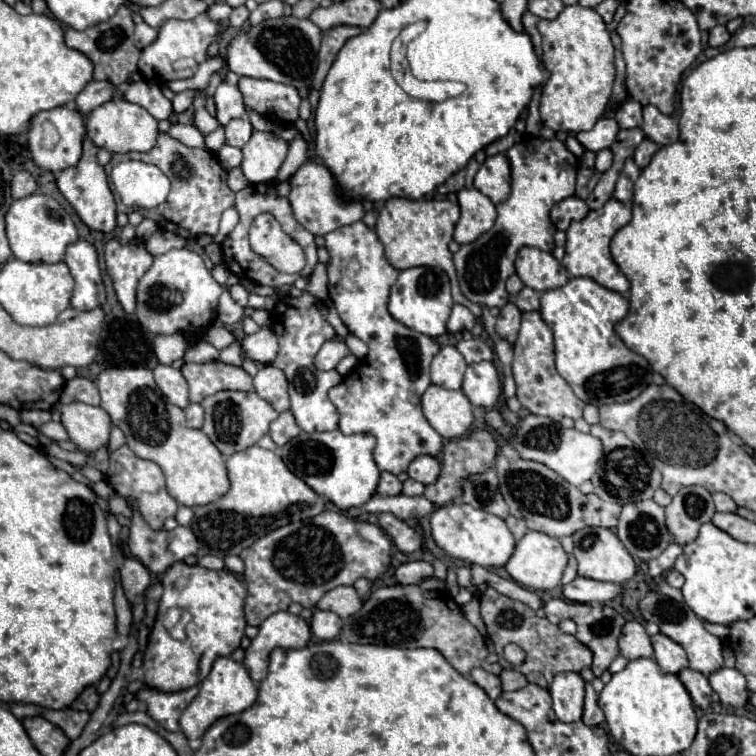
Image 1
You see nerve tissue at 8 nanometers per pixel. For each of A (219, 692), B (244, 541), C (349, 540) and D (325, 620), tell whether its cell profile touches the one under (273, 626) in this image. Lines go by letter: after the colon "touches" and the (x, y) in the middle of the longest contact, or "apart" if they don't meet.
A: touches (249, 675)
B: apart
C: touches (272, 614)
D: touches (310, 630)

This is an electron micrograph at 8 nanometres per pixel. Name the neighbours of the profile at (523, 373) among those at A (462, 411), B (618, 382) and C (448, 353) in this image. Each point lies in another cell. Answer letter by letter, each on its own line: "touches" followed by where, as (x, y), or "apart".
A: apart
B: touches (554, 359)
C: apart

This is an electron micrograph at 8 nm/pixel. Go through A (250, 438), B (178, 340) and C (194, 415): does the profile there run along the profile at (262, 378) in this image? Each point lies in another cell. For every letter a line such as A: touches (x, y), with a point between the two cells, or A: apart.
A: touches (267, 402)
B: apart
C: apart

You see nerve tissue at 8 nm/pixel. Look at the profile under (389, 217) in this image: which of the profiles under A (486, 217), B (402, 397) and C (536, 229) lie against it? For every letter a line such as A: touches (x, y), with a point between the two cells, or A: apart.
A: touches (458, 218)
B: touches (384, 252)
C: touches (455, 269)

